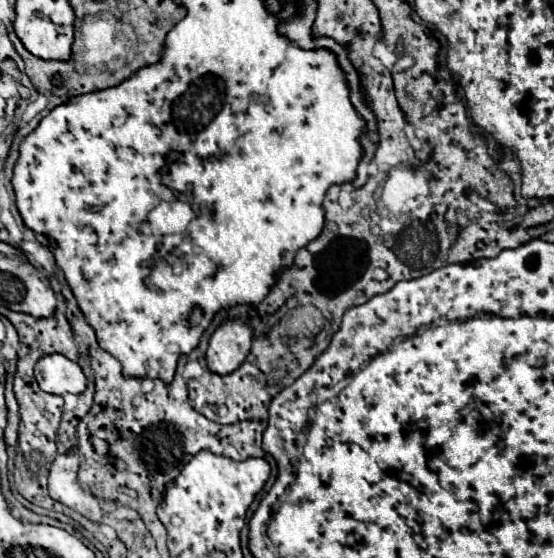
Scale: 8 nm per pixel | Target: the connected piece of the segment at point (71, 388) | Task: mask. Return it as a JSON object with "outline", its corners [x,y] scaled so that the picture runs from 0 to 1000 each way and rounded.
{"outline":[[[88,634],[63,656],[63,677],[74,699],[103,710],[150,706],[157,699],[157,677],[135,649],[110,634]]]}

